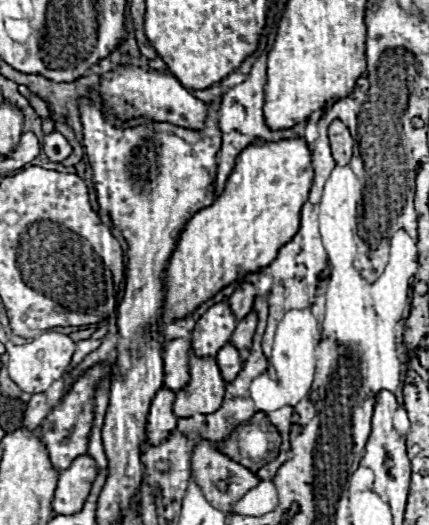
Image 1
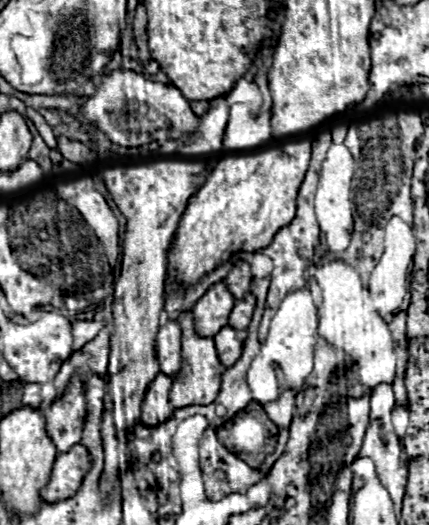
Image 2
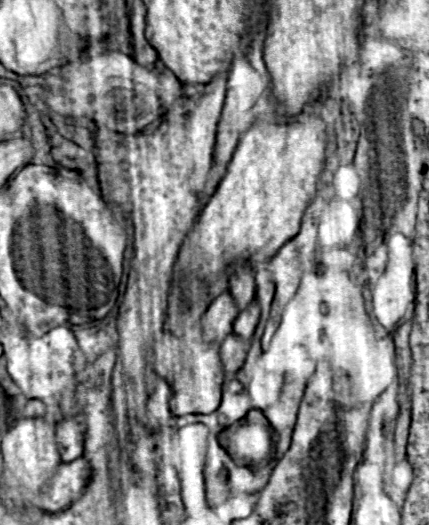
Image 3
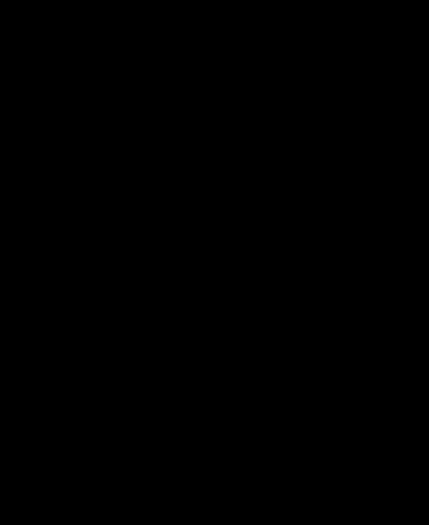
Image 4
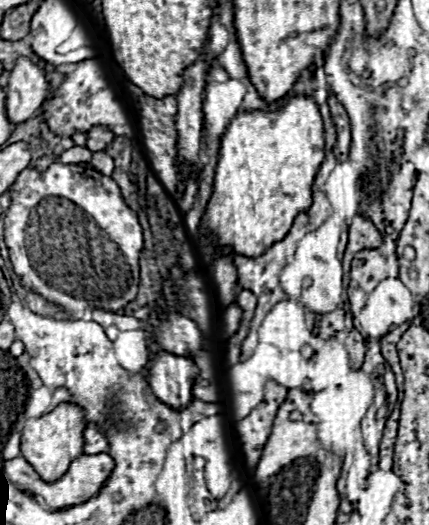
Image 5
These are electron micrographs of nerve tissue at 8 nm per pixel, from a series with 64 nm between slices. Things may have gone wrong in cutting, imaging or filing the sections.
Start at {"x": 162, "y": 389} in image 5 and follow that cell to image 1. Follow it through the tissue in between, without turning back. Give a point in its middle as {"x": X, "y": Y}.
{"x": 161, "y": 421}

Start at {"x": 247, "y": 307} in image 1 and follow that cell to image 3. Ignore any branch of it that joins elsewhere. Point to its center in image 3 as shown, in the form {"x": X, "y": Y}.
{"x": 243, "y": 287}

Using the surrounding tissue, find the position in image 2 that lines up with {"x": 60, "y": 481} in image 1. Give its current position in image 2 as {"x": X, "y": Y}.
{"x": 57, "y": 468}

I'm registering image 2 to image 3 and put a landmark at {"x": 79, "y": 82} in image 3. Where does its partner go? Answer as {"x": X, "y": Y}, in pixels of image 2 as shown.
{"x": 83, "y": 100}

